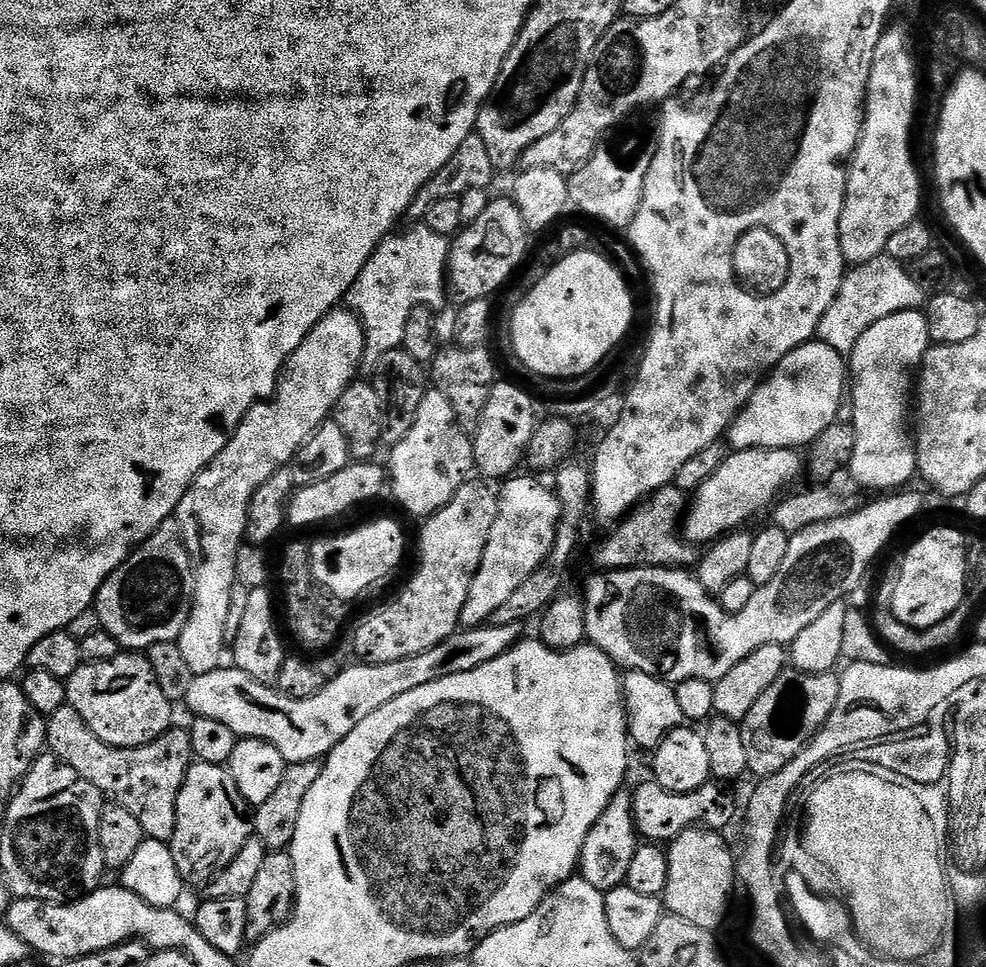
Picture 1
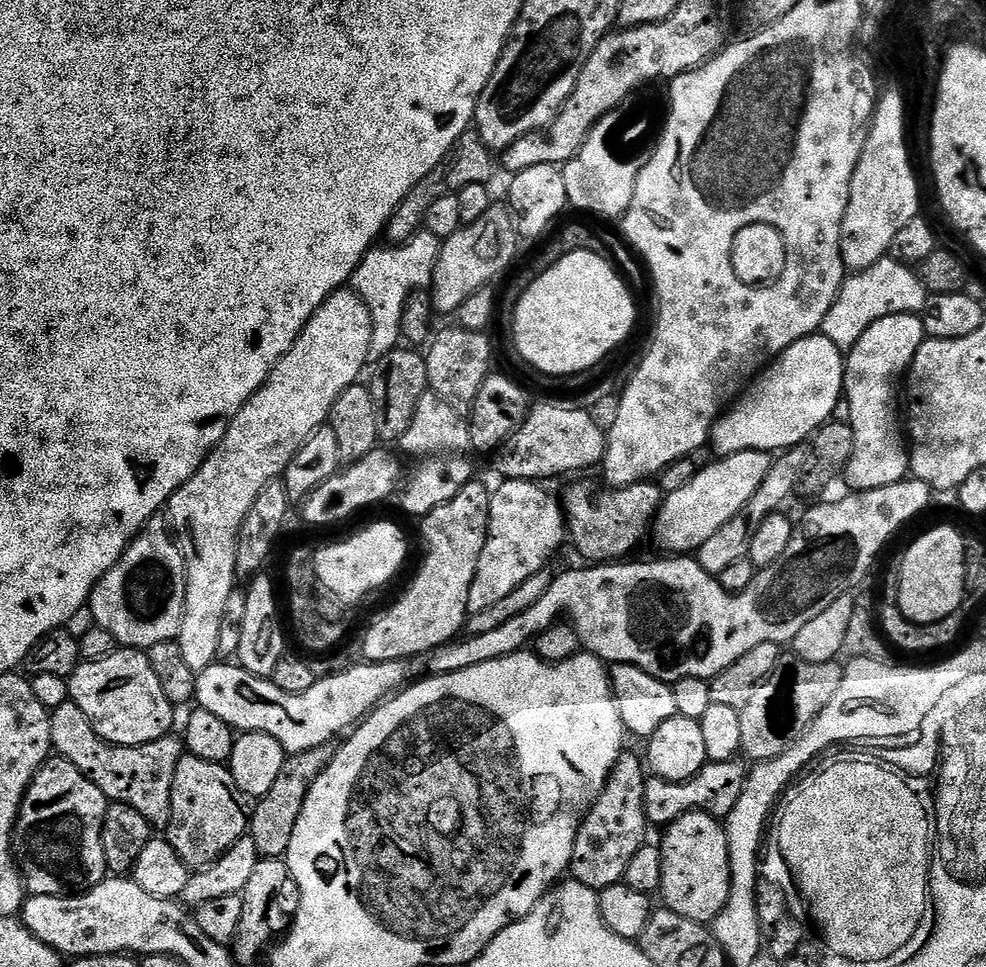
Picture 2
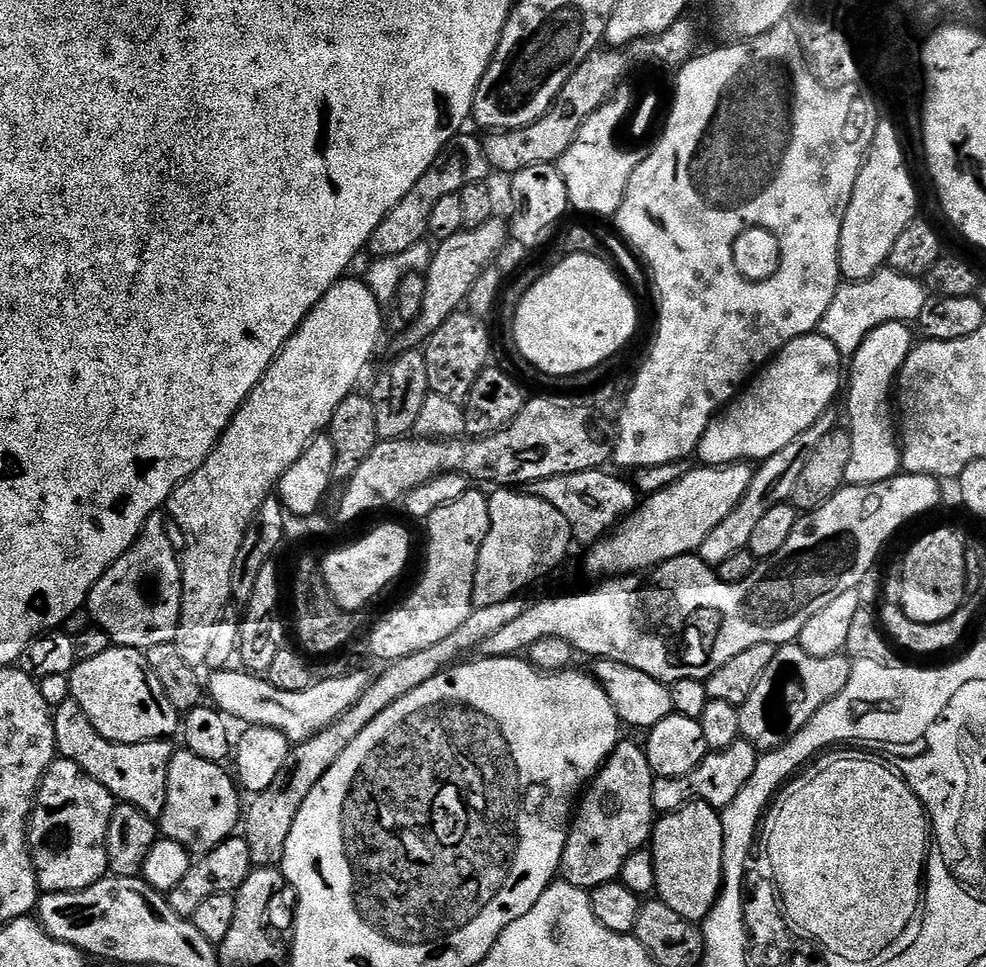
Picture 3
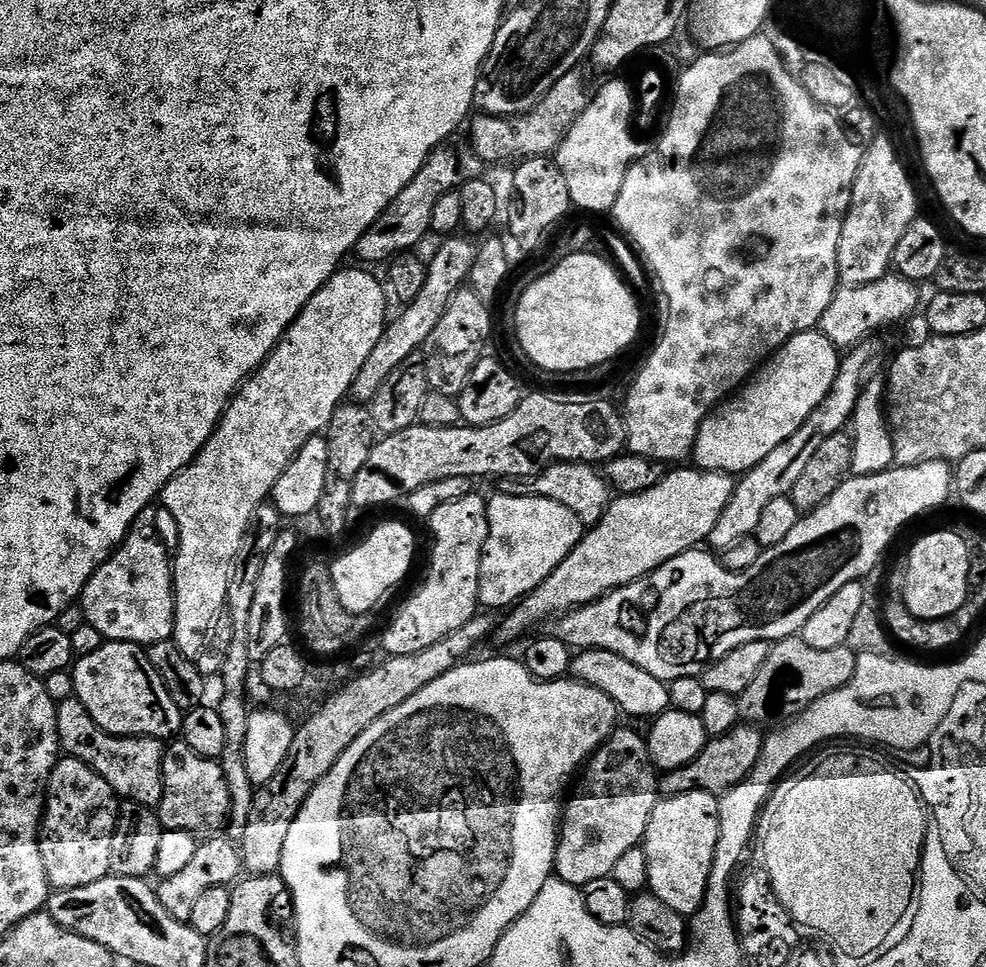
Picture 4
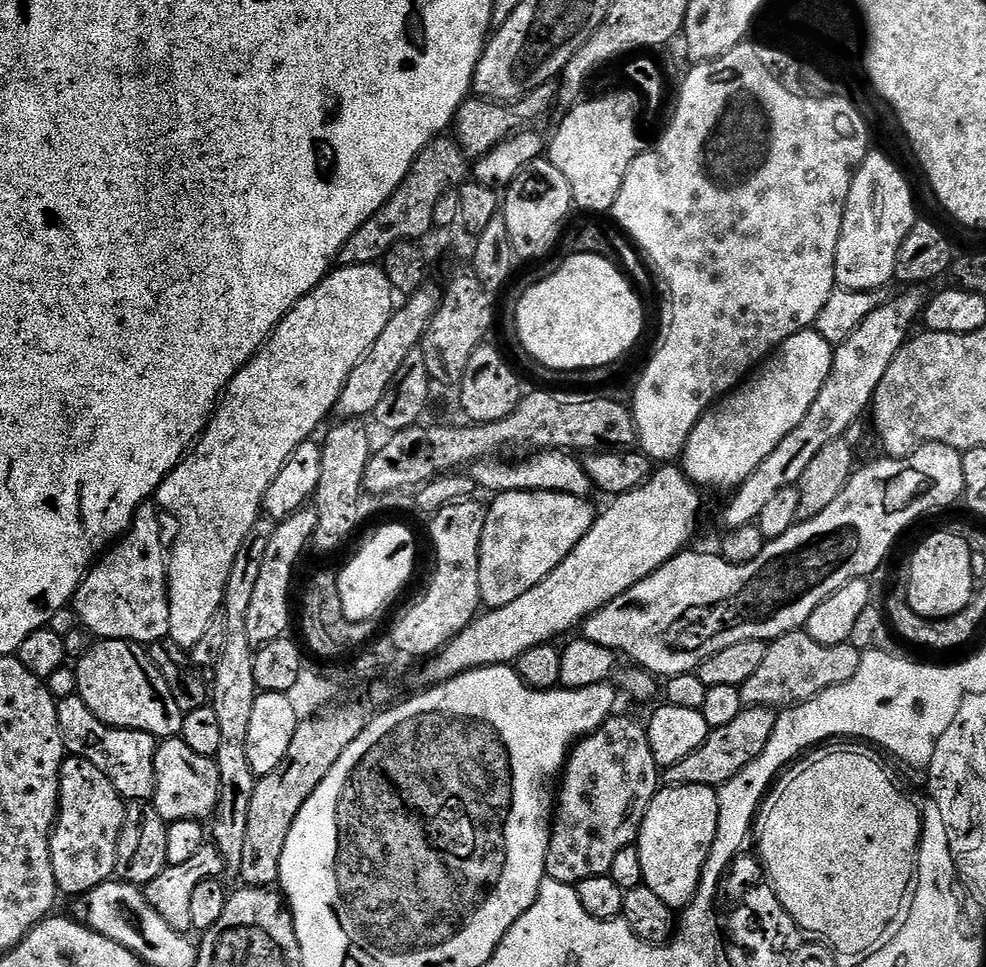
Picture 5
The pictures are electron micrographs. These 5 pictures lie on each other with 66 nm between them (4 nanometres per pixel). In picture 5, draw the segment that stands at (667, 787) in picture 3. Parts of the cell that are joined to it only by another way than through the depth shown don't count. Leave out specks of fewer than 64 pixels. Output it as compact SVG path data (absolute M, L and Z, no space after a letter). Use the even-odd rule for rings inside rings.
M744 706L732 722L711 729L706 742L702 742L690 758L663 769L663 783L668 786L710 786L719 789L721 784L734 779L751 760L756 760L758 754L766 750L766 742L770 742L775 725L773 709Z

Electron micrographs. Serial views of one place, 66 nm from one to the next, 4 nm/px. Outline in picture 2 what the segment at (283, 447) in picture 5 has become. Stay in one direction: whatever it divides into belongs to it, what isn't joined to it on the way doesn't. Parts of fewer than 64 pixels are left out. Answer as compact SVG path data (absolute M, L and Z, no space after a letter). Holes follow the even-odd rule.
M341 290L330 294L330 298L326 298L326 302L322 302L322 306L318 306L318 310L314 310L310 322L306 322L306 326L302 330L302 334L294 342L294 346L290 346L288 353L276 363L274 370L268 375L267 382L248 399L246 406L242 406L242 410L236 415L234 422L226 430L222 442L218 442L216 449L205 458L204 465L168 499L166 512L170 517L170 524L174 529L175 535L180 538L185 536L188 539L188 545L185 543L182 548L184 562L188 566L188 585L186 586L186 610L182 618L182 630L178 637L178 643L182 646L182 655L184 655L185 661L189 664L190 670L194 670L199 674L199 672L206 670L211 664L217 663L219 656L216 655L220 652L220 635L224 632L224 615L228 612L228 603L232 600L232 591L235 590L236 583L238 583L238 577L236 575L236 551L238 550L238 542L240 541L240 531L246 522L246 514L250 514L250 506L254 506L254 498L258 498L258 494L262 494L262 490L268 484L275 484L283 477L284 471L287 470L290 462L294 458L294 454L298 454L298 450L302 450L304 443L318 429L325 427L326 421L332 415L334 402L338 402L338 398L351 384L355 384L361 379L360 371L363 370L364 364L367 365L369 363L368 351L370 350L371 337L372 319L370 318L370 310L366 306L366 302L362 302L360 295L351 290Z

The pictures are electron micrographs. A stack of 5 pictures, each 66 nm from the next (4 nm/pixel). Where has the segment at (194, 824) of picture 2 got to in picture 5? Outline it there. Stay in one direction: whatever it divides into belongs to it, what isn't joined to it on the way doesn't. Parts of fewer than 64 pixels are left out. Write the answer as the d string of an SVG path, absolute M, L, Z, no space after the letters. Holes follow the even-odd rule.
M182 738L160 740L154 754L154 794L150 803L162 814L169 825L179 820L207 821L218 806L218 766L211 756L190 750Z

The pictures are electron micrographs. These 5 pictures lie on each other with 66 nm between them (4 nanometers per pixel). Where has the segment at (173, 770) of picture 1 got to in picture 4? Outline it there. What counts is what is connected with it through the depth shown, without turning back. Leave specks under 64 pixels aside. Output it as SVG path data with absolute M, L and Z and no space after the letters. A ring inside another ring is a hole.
M75 698L61 700L56 705L58 718L58 738L61 749L67 755L86 762L116 792L121 801L141 804L147 808L159 809L162 798L162 762L164 761L165 741L156 740L152 736L111 736Z

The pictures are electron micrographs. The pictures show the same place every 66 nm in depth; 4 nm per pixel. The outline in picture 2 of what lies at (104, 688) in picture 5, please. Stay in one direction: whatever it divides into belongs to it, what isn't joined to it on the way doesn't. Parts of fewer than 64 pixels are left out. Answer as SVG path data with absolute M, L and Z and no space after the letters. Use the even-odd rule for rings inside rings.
M121 647L98 662L85 660L72 671L67 681L70 699L79 706L82 714L86 714L86 718L90 718L92 729L106 742L121 744L123 748L133 748L154 742L173 731L174 706L166 698L166 693L162 690L162 685L158 682L154 669L150 667L147 655L143 651Z

